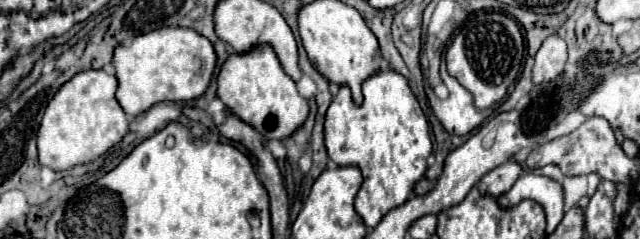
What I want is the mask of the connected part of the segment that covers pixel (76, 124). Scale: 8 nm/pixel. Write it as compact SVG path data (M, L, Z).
M85 70L65 82L49 100L37 130L39 164L53 170L67 170L91 162L115 146L129 130L129 122L115 100L117 78L105 70Z

